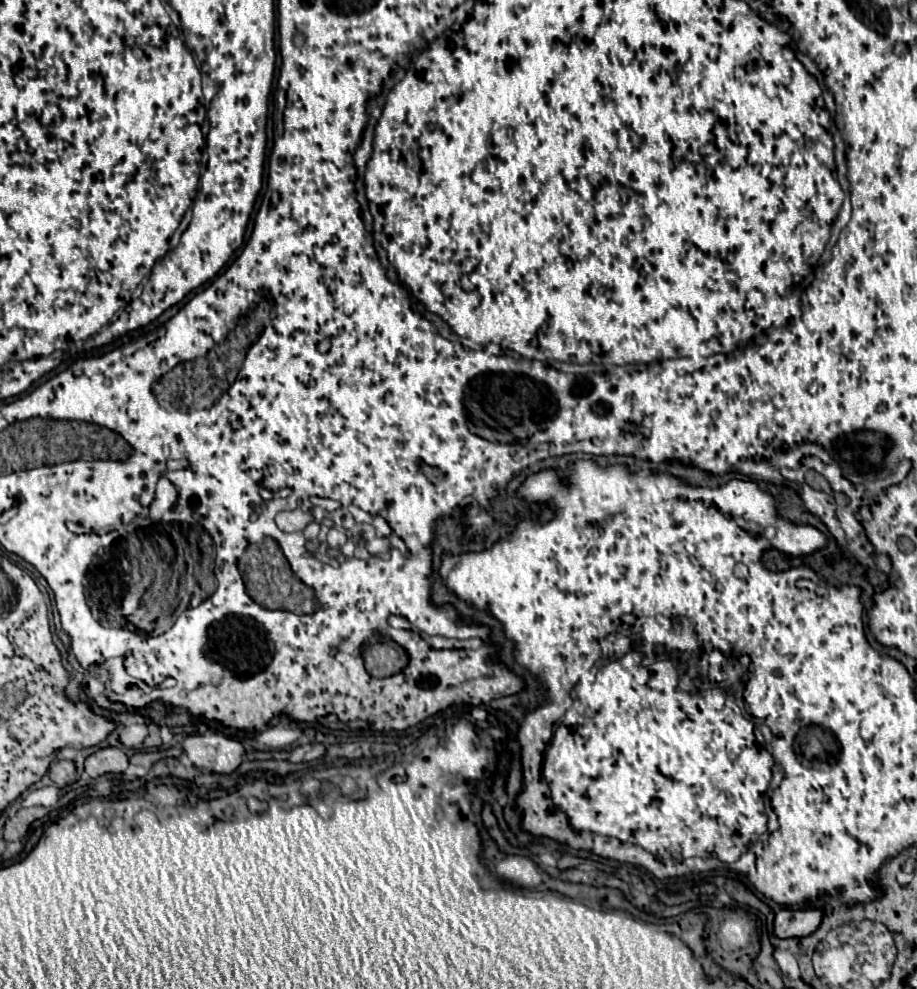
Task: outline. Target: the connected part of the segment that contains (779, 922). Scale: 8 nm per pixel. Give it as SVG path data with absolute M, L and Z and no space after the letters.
M780 909L774 919L774 935L780 939L806 937L818 929L822 911L818 909Z

